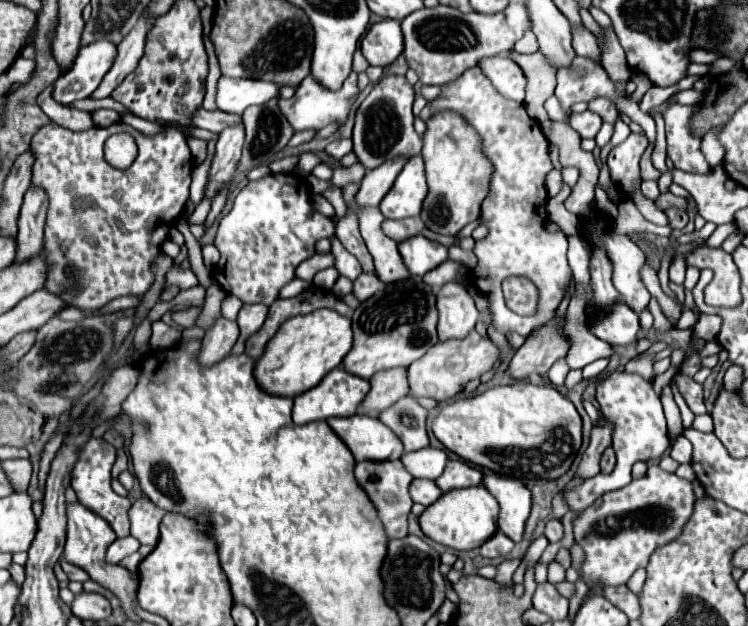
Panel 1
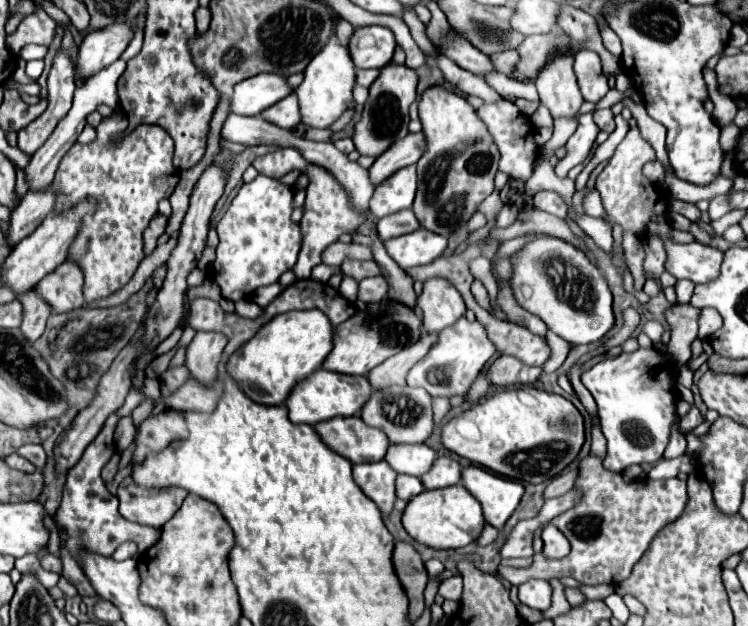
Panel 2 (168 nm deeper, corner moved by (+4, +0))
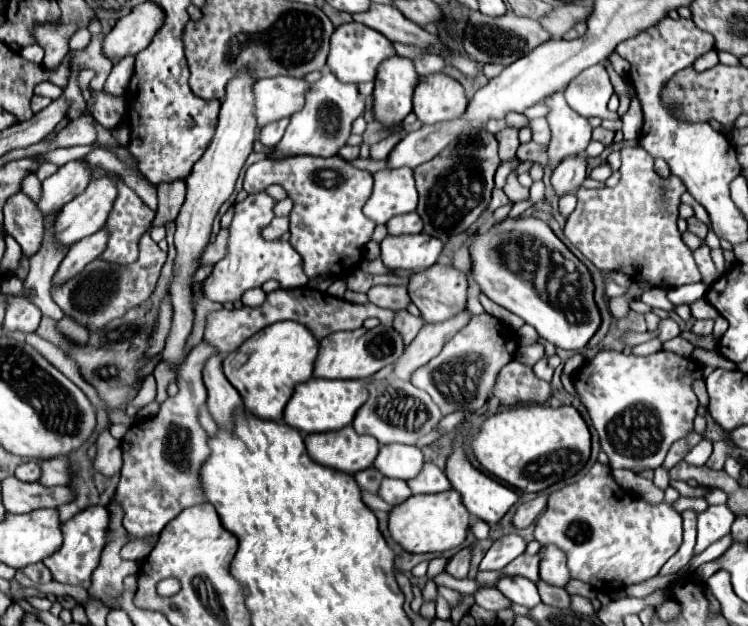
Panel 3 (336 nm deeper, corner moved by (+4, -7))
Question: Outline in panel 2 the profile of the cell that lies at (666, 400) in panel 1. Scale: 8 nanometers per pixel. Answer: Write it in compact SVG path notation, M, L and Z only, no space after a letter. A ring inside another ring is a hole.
M678 426L672 428L672 436L670 436L670 444L664 452L664 458L676 458L682 456L686 452L686 438L678 432Z

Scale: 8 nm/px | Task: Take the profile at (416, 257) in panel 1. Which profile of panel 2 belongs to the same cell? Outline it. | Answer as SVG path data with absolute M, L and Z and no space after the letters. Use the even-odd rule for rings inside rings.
M418 228L406 236L396 236L396 240L384 240L384 248L388 256L400 268L412 268L420 264L430 264L446 250L448 240L440 234L434 234L426 228Z

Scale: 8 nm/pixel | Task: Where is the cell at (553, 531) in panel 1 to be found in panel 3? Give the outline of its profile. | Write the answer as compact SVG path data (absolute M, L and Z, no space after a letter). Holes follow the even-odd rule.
M544 545L544 555L540 559L540 577L550 583L564 587L570 579L566 567L566 555L556 545Z

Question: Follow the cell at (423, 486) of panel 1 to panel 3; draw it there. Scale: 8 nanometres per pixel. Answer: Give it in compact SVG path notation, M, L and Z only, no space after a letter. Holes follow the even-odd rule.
M384 479L380 485L380 497L390 503L390 505L400 505L404 503L408 497L412 497L412 491L408 487L406 481L402 479Z

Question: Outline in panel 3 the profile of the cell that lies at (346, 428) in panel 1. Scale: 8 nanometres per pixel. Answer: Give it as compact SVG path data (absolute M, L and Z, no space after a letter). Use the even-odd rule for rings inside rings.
M350 425L340 431L304 435L304 443L310 447L308 453L314 461L350 475L372 467L380 453L380 443L376 439L356 433Z

